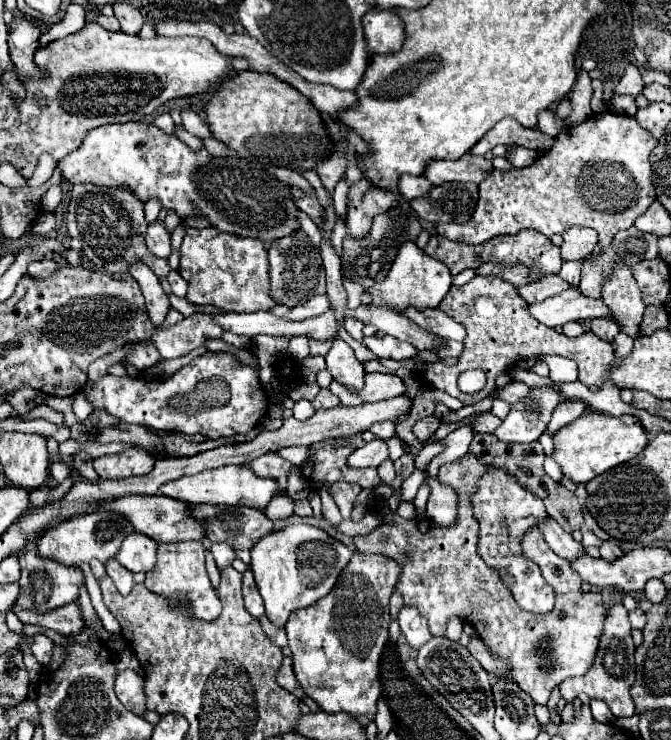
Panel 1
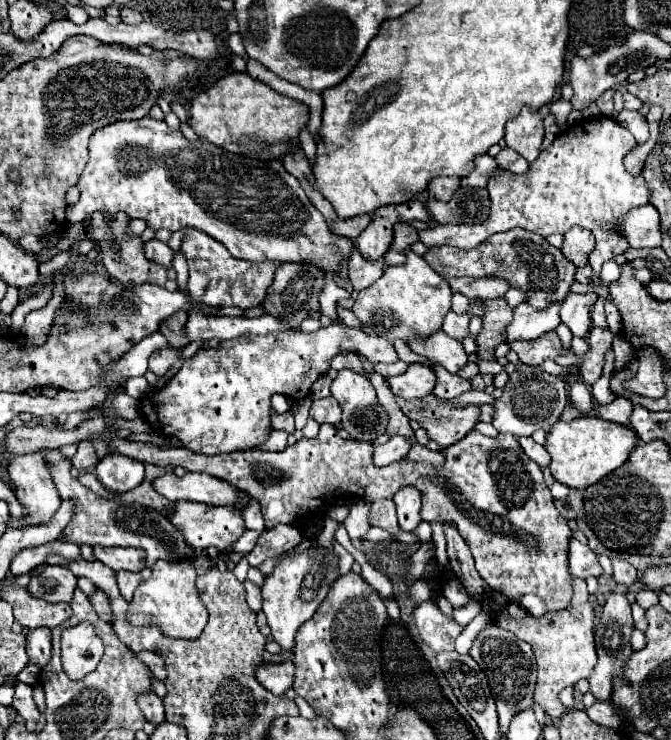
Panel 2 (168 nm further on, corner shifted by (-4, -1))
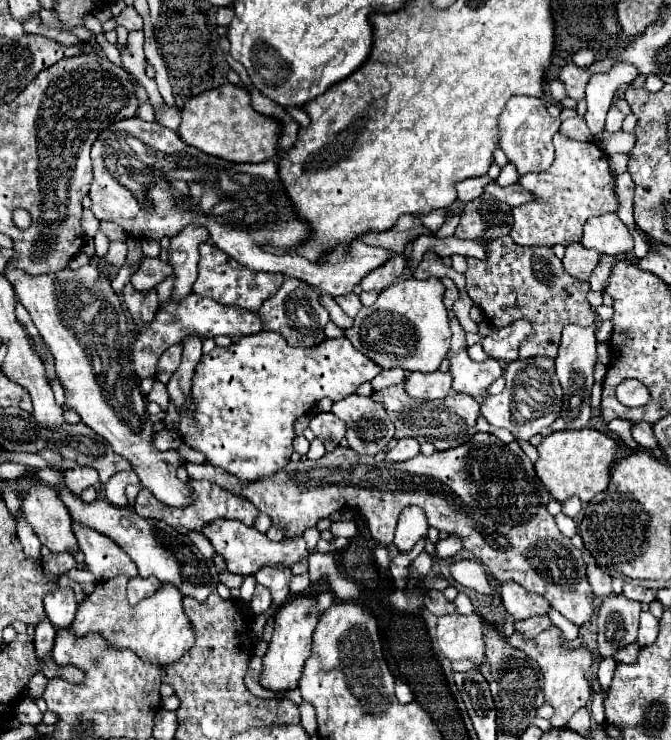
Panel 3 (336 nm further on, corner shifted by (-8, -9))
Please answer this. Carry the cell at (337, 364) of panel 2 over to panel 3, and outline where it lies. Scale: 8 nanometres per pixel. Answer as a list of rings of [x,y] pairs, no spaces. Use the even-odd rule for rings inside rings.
[[[398,385],[398,387],[386,387],[384,391],[374,391],[372,397],[374,401],[384,405],[388,417],[394,421],[396,439],[414,437],[420,443],[426,441],[434,443],[436,449],[444,451],[444,449],[458,447],[476,435],[476,419],[480,415],[480,407],[470,395],[458,393],[454,397],[444,397],[436,401],[418,401],[418,399],[410,399],[404,393],[404,385]]]

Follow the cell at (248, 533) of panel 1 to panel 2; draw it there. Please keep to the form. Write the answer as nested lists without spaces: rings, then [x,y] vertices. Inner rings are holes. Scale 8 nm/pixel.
[[[278,525],[274,529],[266,529],[258,539],[256,547],[248,553],[248,563],[258,567],[268,557],[278,557],[282,553],[292,551],[302,541],[302,535],[292,525]]]

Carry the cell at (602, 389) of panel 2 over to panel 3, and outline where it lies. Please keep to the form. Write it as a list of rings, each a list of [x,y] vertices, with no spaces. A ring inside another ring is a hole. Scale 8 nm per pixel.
[[[612,419],[610,423],[608,423],[608,429],[612,431],[612,433],[616,433],[628,447],[636,447],[636,443],[634,443],[634,439],[632,439],[632,435],[630,435],[630,421],[626,421],[626,419]]]

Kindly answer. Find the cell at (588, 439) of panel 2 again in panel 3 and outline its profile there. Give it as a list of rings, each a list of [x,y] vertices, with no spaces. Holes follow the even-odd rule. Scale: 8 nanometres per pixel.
[[[578,429],[578,431],[554,431],[538,447],[540,459],[536,461],[536,473],[550,489],[552,497],[564,503],[568,497],[578,495],[582,501],[590,501],[596,493],[610,483],[610,471],[616,461],[618,443],[602,431]]]

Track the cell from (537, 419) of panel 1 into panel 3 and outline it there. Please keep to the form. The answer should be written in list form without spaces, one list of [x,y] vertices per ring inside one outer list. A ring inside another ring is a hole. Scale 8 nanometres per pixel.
[[[534,357],[530,361],[512,361],[506,369],[506,387],[500,395],[490,395],[482,401],[482,417],[494,425],[508,429],[516,441],[530,441],[532,435],[548,429],[562,409],[562,387],[554,373],[554,361],[548,357]]]

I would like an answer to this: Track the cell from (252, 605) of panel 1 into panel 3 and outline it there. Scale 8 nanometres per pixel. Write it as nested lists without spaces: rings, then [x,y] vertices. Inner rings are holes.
[[[256,585],[254,589],[254,595],[252,595],[252,601],[250,601],[250,609],[254,615],[262,615],[264,611],[268,611],[272,605],[272,597],[270,597],[270,591],[264,587],[264,585]]]

